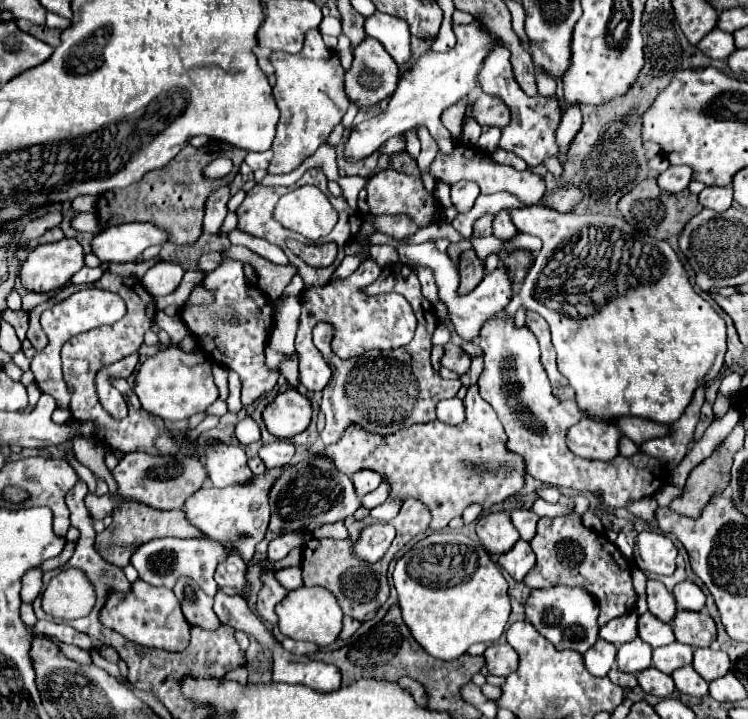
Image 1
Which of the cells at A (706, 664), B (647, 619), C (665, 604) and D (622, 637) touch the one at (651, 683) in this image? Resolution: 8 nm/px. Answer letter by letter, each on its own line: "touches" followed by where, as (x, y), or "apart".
A: apart
B: apart
C: apart
D: apart

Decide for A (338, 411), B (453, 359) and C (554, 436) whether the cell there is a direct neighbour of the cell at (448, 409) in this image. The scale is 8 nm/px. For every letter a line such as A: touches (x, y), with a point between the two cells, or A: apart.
A: touches (439, 402)
B: apart
C: apart

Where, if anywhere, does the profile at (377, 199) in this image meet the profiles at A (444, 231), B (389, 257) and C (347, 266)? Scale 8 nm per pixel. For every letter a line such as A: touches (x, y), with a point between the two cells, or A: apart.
A: touches (429, 225)
B: apart
C: apart

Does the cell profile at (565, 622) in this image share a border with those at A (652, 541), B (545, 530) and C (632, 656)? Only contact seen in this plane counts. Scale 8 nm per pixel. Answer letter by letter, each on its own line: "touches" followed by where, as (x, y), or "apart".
A: apart
B: touches (579, 587)
C: apart

